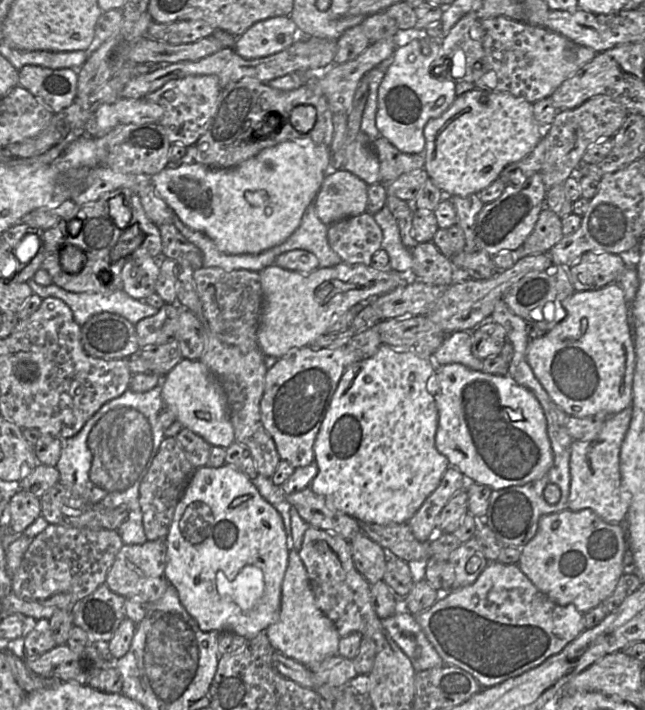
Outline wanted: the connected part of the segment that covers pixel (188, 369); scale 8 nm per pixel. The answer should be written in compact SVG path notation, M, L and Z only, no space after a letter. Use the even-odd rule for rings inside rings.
M182 359L162 379L162 399L183 428L202 437L211 446L227 449L235 442L227 395L218 378L200 360Z

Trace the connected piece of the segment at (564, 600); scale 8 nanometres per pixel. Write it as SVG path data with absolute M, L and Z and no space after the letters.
M591 509L542 515L535 536L522 547L518 567L543 594L560 606L575 605L582 614L602 604L623 575L625 524L611 524Z

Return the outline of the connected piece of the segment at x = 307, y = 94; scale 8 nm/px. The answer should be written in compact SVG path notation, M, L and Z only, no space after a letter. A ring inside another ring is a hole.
M314 77L313 83L290 91L274 89L252 78L229 84L221 91L206 132L195 144L194 162L214 168L231 168L256 156L263 149L285 141L330 147L333 141L332 112L326 97L315 84L316 80ZM300 105L316 109L315 124L305 134L297 132L290 123L291 111Z

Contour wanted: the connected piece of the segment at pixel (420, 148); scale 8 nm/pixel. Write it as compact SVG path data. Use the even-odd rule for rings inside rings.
M431 38L412 40L406 46L397 48L393 55L393 62L379 86L377 97L377 112L375 125L381 137L387 139L400 152L405 154L423 153L425 149L424 127L431 119L441 116L456 99L456 83L433 75L436 60L439 57L440 45ZM428 47L429 54L424 55L422 48Z

